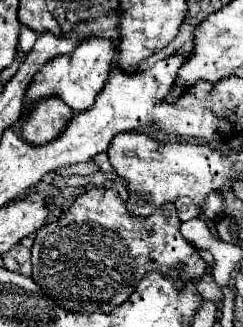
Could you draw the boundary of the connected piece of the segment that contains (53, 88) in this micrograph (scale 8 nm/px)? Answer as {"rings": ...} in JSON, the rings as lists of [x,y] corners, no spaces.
{"rings":[[[89,37],[89,39],[81,41],[73,53],[55,57],[39,69],[33,83],[29,85],[25,103],[33,103],[33,99],[41,99],[41,95],[49,93],[49,95],[61,97],[73,111],[85,111],[85,109],[93,107],[95,95],[103,89],[103,85],[111,73],[111,63],[113,63],[115,51],[117,51],[117,45],[111,39]]]}

